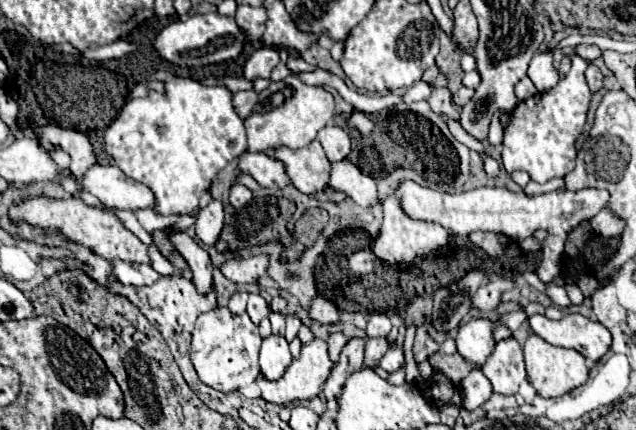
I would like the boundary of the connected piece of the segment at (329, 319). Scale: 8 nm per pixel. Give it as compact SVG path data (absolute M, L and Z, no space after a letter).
M320 295L312 301L312 307L310 307L308 313L318 323L336 323L340 319L336 305L332 301L328 301L328 299L322 299Z

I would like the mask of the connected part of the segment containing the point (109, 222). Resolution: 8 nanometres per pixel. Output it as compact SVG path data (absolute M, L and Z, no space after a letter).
M78 193L68 199L50 199L46 195L24 197L10 205L8 217L12 223L30 223L32 227L40 227L46 235L62 233L68 241L84 245L92 249L92 253L104 259L126 259L132 263L150 263L146 245L132 231L128 231L112 211L86 205Z

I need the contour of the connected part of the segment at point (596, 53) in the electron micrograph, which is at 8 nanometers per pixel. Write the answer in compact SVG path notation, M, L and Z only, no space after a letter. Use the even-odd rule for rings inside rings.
M578 45L578 47L574 47L574 51L576 51L576 55L580 55L582 59L586 59L588 63L594 61L594 59L598 59L598 57L602 55L602 51L600 51L596 45Z

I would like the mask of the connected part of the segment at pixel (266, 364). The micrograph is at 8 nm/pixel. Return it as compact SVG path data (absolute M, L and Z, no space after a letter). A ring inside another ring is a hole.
M268 335L260 347L260 371L266 379L280 379L292 361L288 341L282 335Z

